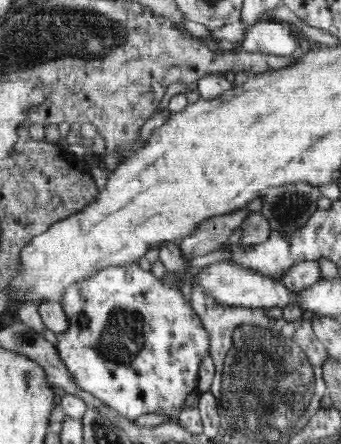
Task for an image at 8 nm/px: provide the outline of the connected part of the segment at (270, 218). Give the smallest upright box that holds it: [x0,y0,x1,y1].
[259,182,322,233]

